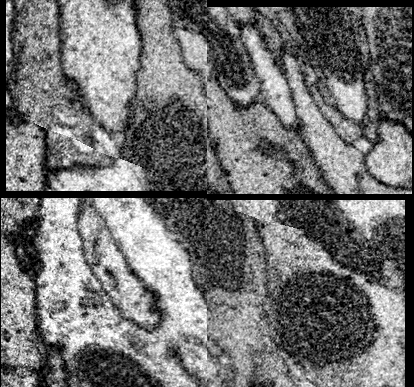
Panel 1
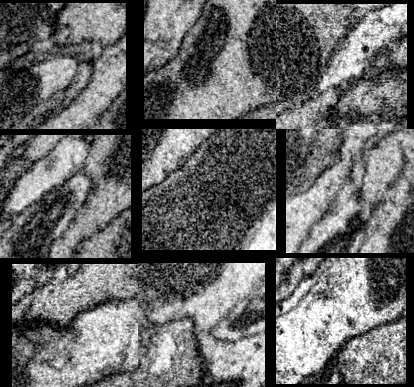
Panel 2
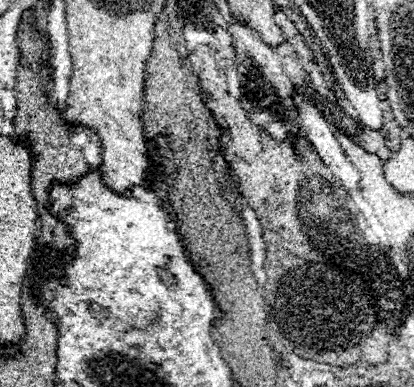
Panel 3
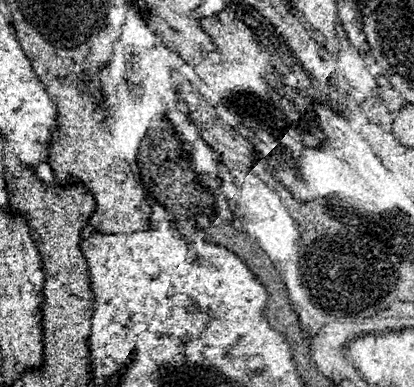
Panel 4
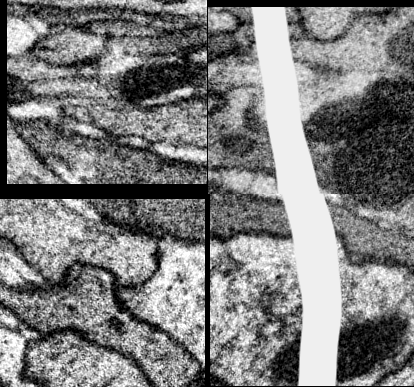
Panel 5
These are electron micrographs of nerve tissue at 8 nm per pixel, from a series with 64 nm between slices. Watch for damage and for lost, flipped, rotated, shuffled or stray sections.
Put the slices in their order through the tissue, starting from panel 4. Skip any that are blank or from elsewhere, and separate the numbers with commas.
4, 5, 3, 1, 2

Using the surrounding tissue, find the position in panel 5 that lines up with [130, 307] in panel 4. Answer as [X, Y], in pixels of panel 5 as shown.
[215, 316]

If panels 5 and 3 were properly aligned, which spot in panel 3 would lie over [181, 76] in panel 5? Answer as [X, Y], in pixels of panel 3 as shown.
[293, 126]

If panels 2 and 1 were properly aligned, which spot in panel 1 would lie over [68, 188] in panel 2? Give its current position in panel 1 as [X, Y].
[240, 72]

